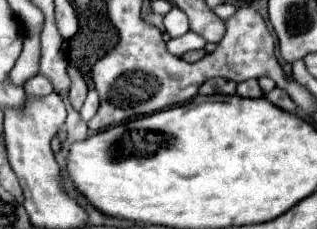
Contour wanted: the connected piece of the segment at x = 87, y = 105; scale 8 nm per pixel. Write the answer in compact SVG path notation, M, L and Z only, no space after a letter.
M90 90L90 92L88 92L88 98L86 98L86 102L84 102L82 110L80 110L80 116L82 116L82 118L88 122L88 120L90 120L90 118L96 114L98 106L100 106L98 92L96 92L96 90Z

